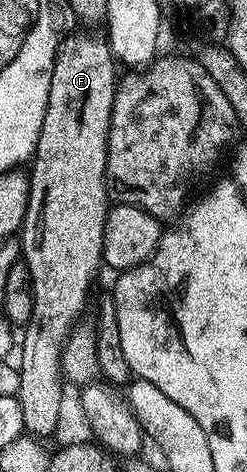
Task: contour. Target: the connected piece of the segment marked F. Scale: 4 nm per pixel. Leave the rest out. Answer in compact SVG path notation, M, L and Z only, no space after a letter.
M77 34L64 38L60 48L56 50L49 82L49 102L45 106L45 118L41 122L35 155L29 164L31 189L21 229L21 258L29 266L31 321L28 322L27 329L21 332L23 357L17 361L20 374L18 398L24 429L38 438L53 435L59 424L59 411L63 408L63 384L65 385L61 369L62 349L76 323L75 318L87 302L91 279L94 278L95 271L101 268L103 259L103 231L109 207L107 135L117 83L115 68L117 69L117 61L112 56L111 45L106 39L98 40L95 36Z

